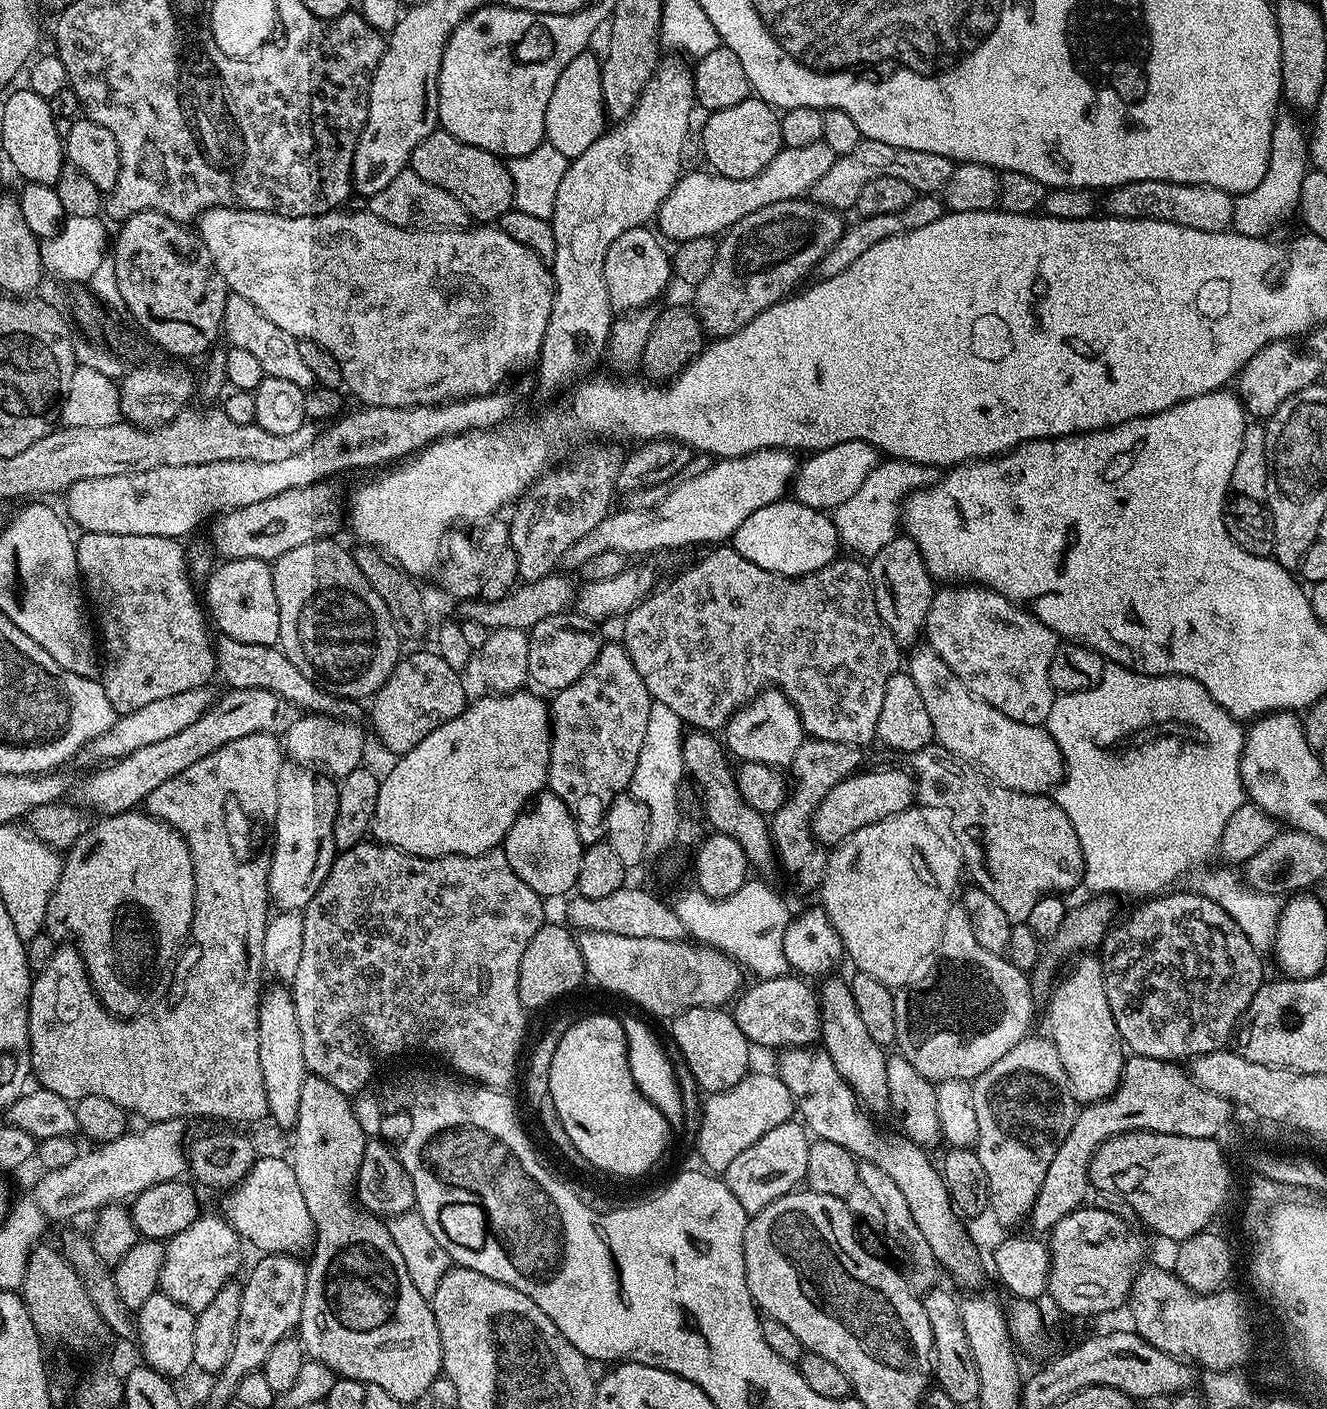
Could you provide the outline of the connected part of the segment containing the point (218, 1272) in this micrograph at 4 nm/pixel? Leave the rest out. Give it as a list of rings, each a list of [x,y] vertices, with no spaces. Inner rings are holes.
[[[201,1214],[195,1222],[186,1226],[186,1230],[174,1234],[171,1240],[167,1241],[164,1265],[160,1271],[159,1291],[197,1314],[206,1310],[214,1294],[218,1294],[218,1290],[222,1290],[222,1286],[235,1277],[232,1275],[240,1264],[242,1237],[234,1231],[223,1215],[215,1215]]]

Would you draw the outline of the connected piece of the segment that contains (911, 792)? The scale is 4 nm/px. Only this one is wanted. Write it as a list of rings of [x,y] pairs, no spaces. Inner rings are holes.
[[[880,768],[877,772],[861,770],[838,782],[838,786],[822,798],[812,819],[816,839],[825,846],[835,846],[854,834],[854,830],[870,826],[870,822],[882,822],[882,818],[909,811],[916,800],[916,781],[911,771],[901,768]]]

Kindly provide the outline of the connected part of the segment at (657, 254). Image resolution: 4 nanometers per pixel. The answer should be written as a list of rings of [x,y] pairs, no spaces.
[[[651,227],[631,228],[614,242],[606,250],[606,266],[604,277],[606,278],[606,294],[610,294],[610,306],[613,313],[638,312],[642,308],[655,305],[655,300],[668,288],[668,279],[673,279],[672,261],[669,249],[664,249],[661,237]]]

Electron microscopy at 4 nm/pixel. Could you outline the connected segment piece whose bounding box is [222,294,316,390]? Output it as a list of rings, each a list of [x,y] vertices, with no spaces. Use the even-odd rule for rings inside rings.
[[[235,294],[226,298],[222,336],[229,340],[227,343],[231,347],[247,350],[262,366],[265,376],[289,380],[294,382],[294,386],[305,390],[316,384],[313,372],[306,367],[306,361],[298,350],[300,341],[274,326],[274,322],[270,322],[270,318],[266,318],[266,314],[262,314],[262,310],[258,310],[258,306],[253,306],[247,298]]]

